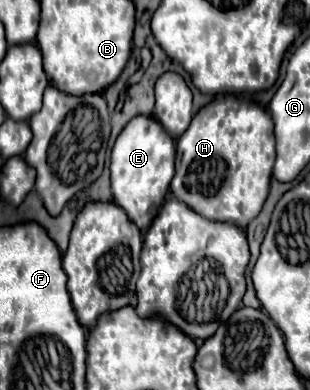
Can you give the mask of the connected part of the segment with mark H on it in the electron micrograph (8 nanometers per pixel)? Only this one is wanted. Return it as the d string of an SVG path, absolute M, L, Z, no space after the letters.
M227 96L225 100L215 100L203 106L193 116L189 130L185 130L185 134L181 134L181 138L177 140L177 160L175 160L175 176L171 180L171 192L177 200L185 202L189 208L193 208L207 220L229 222L239 228L247 228L247 224L259 214L269 194L273 162L275 162L275 138L269 110L251 100Z

